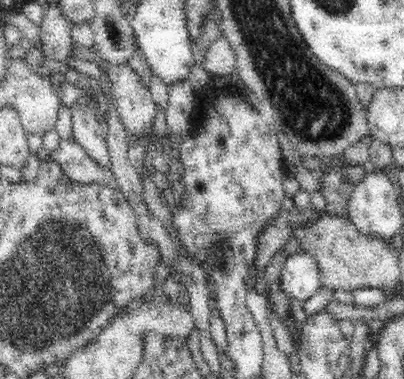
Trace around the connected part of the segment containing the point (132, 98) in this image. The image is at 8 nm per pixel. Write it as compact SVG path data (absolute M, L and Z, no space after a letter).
M128 63L118 66L112 79L113 106L120 116L122 125L128 135L142 135L152 129L157 104L150 88L146 87L136 71L128 67Z

